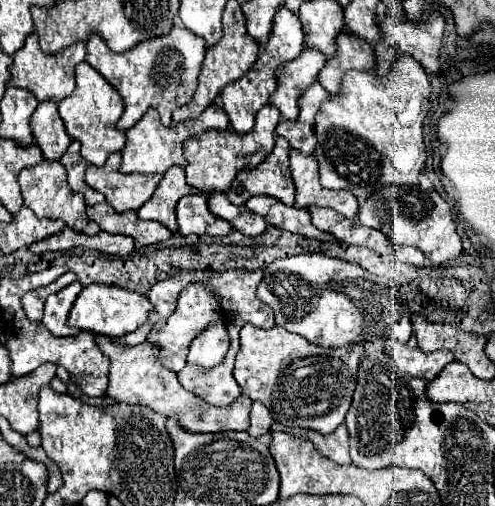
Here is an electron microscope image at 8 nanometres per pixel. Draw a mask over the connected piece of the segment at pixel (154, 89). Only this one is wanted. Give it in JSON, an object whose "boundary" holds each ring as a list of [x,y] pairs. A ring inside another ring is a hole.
{"boundary":[[[175,25],[169,35],[143,41],[141,45],[135,45],[129,53],[113,53],[99,37],[89,37],[85,61],[95,67],[123,97],[125,111],[117,121],[117,129],[125,131],[133,127],[147,113],[149,107],[159,111],[161,123],[165,127],[171,127],[171,113],[193,99],[203,57],[205,41],[201,41],[201,37],[197,37],[189,29]]]}

